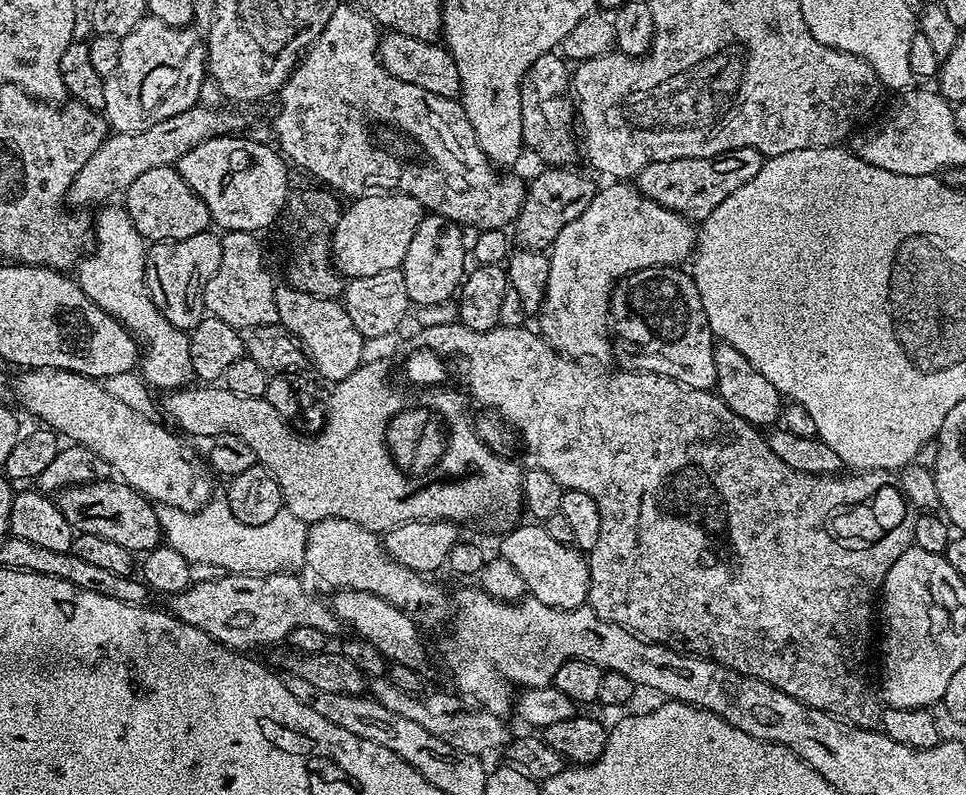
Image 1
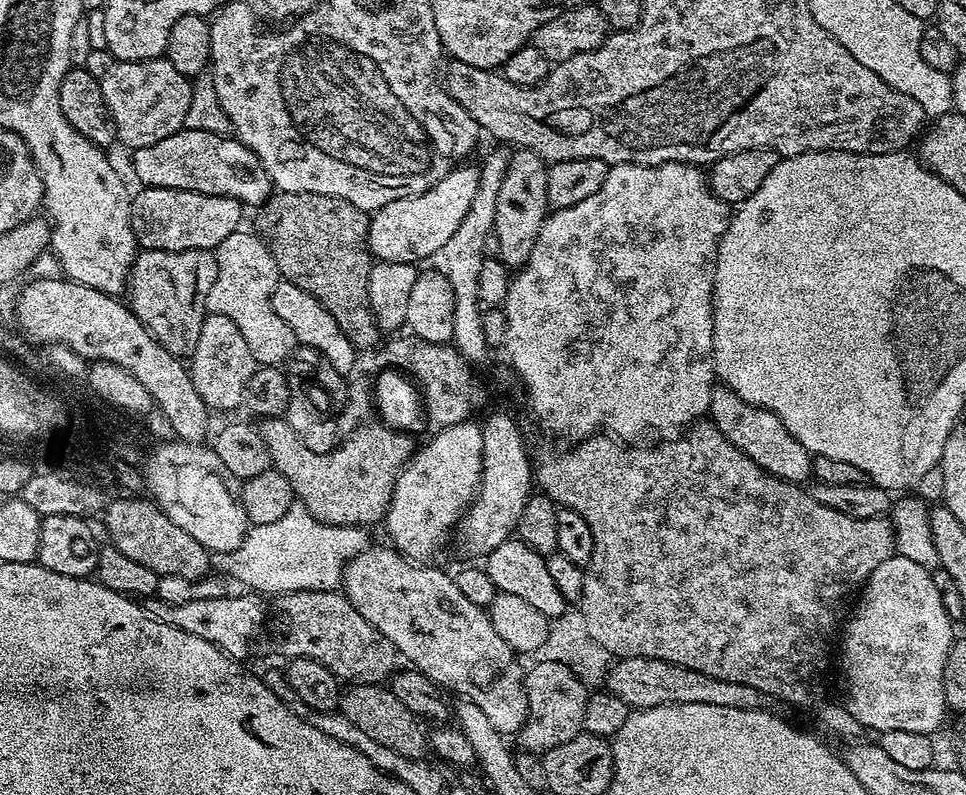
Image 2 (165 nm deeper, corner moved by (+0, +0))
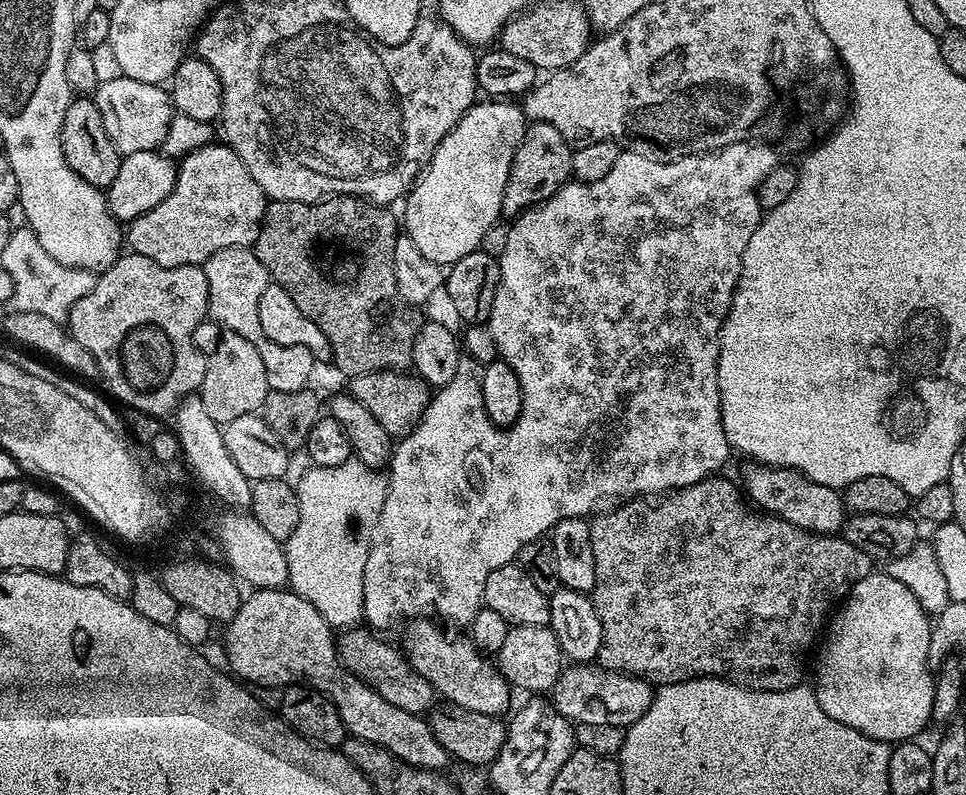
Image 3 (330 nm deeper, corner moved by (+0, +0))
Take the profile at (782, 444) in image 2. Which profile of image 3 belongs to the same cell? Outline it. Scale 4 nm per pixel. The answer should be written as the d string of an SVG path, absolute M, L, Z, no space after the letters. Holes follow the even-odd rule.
M755 462L745 465L742 488L747 499L757 509L763 510L769 516L776 516L779 520L790 522L802 530L817 532L823 536L831 536L843 529L846 511L841 493L837 489L808 480L793 468Z

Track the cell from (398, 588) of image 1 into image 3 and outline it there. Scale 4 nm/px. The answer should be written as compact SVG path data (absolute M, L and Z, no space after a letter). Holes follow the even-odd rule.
M416 618L407 625L404 632L403 651L408 657L414 671L422 674L426 682L436 689L441 697L444 696L449 705L465 708L478 714L503 717L504 711L511 702L513 693L510 685L501 674L499 667L492 664L485 653L479 651L471 639L451 640L439 623L428 618Z

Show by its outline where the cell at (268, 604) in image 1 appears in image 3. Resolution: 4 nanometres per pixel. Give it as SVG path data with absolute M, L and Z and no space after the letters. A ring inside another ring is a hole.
M364 626L341 631L338 636L340 660L357 678L366 682L366 686L382 694L390 706L398 706L398 710L406 710L415 716L427 713L437 703L436 689L430 686L430 682L426 682L426 678L422 678L422 674L413 670L403 651L396 652L392 645L376 636L379 635L375 631Z

